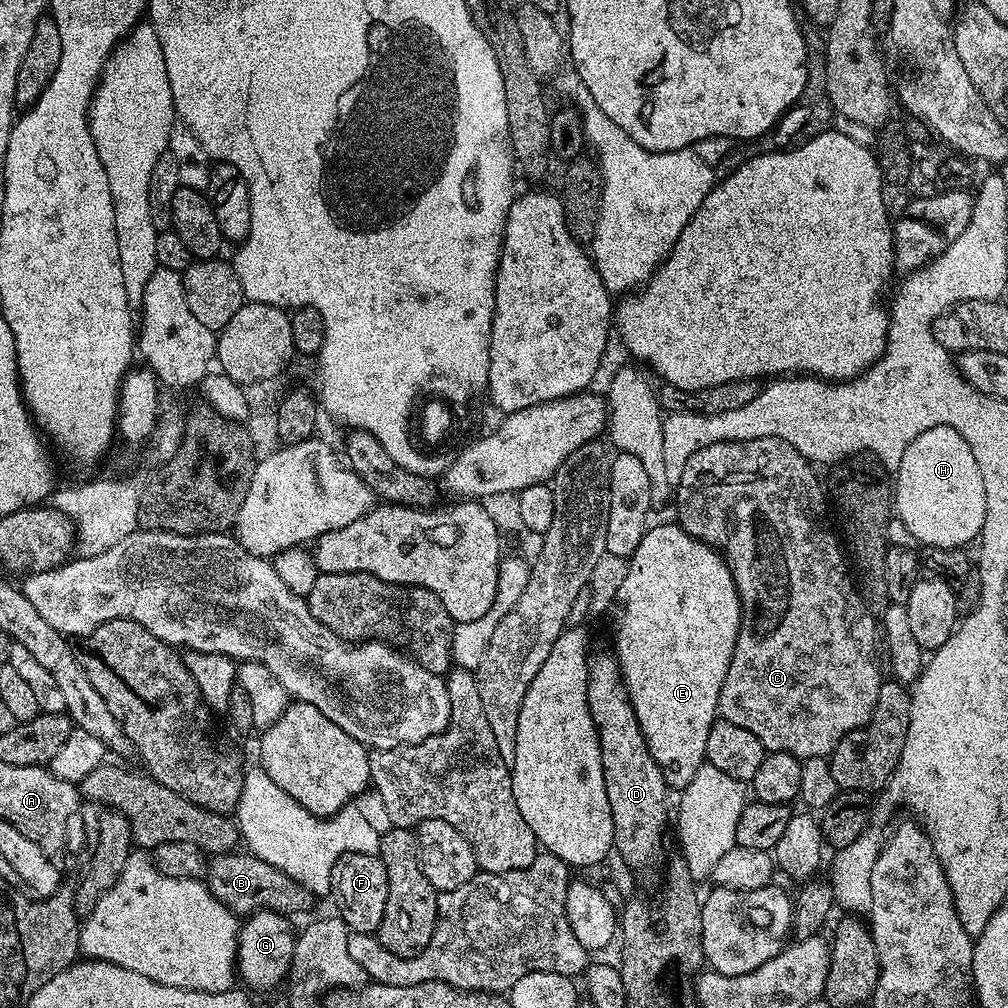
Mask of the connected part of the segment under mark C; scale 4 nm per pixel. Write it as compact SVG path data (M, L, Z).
M762 437L762 438L756 438L756 439L754 439L754 440L723 440L723 442L720 442L720 443L718 443L718 444L710 444L710 445L708 445L708 446L706 446L706 447L705 447L705 448L702 448L702 449L700 449L700 450L698 450L698 451L697 451L697 452L696 452L696 453L694 453L694 455L693 455L693 456L691 456L691 457L690 457L690 459L688 459L688 461L687 461L687 462L686 462L686 470L682 470L682 478L681 478L681 479L680 479L680 482L679 482L679 484L677 484L677 485L675 485L675 488L674 488L674 492L676 492L676 516L677 516L677 517L676 517L676 516L675 516L675 519L676 519L676 520L677 520L677 521L678 521L678 523L679 523L679 525L680 525L680 527L682 527L682 528L684 528L684 529L685 529L685 530L686 530L686 534L690 534L690 535L691 535L691 536L693 536L693 537L694 537L694 539L695 539L695 540L701 540L701 541L702 541L702 542L703 542L703 543L704 543L704 544L709 544L709 545L710 545L710 547L712 547L712 548L715 548L715 549L719 549L719 551L720 551L720 552L721 552L721 553L722 553L722 555L723 555L723 557L724 557L724 560L725 560L725 562L726 562L726 563L727 563L727 564L728 564L728 568L729 568L729 569L730 569L730 571L731 571L731 572L732 572L732 577L733 577L733 578L734 578L734 586L735 586L735 587L736 587L736 589L737 589L737 590L738 590L738 598L739 598L739 599L740 599L740 629L739 629L739 630L738 630L738 638L737 638L737 639L736 639L736 645L735 645L735 646L734 646L734 658L730 658L730 670L726 670L726 682L722 682L722 694L721 694L721 695L720 695L720 697L719 697L719 698L718 698L718 716L719 716L719 719L721 719L721 720L729 720L729 721L730 721L730 722L734 722L734 726L743 726L743 728L745 728L745 730L750 730L750 734L754 734L754 738L758 738L758 742L762 742L762 746L763 746L763 747L764 747L764 749L765 749L765 750L767 750L767 751L768 751L768 752L785 752L785 753L786 753L786 754L794 754L794 755L795 755L795 756L799 756L799 757L800 757L800 759L801 759L801 761L803 761L803 760L805 760L805 759L806 759L806 758L814 758L814 757L815 757L815 756L822 756L822 757L825 757L825 758L828 758L828 757L831 757L831 755L832 755L832 751L834 751L834 750L835 750L835 749L836 749L836 747L837 747L837 746L838 746L838 742L842 742L842 738L846 738L846 734L850 734L850 733L851 733L851 732L853 732L853 731L854 731L854 730L858 730L858 729L859 729L859 728L861 728L861 727L862 727L862 726L866 726L866 725L867 725L867 724L868 724L868 723L869 723L869 722L870 722L870 718L871 718L871 717L872 717L872 715L873 715L873 714L874 714L874 706L875 706L875 705L876 705L876 703L877 703L877 702L878 702L878 690L879 690L879 689L880 689L880 686L881 686L881 683L882 683L882 675L881 675L881 676L880 676L880 664L879 664L879 662L878 662L878 661L876 661L876 644L877 644L877 648L878 648L878 620L877 620L877 617L876 617L876 620L875 620L875 618L874 618L874 617L872 617L872 616L871 616L871 614L870 614L870 613L868 613L868 612L867 612L867 610L866 610L866 609L864 609L864 600L863 600L863 598L862 598L862 597L860 597L860 596L859 596L859 594L858 594L858 593L856 593L856 588L855 588L855 586L854 586L854 585L852 585L852 576L851 576L851 574L850 574L850 573L848 573L848 564L847 564L847 562L846 562L846 561L844 561L844 552L845 552L845 549L844 549L844 548L843 548L843 547L842 547L842 544L841 544L841 548L842 548L842 549L840 549L840 544L839 544L839 542L838 542L838 541L836 541L836 540L835 540L835 538L834 538L834 537L832 537L832 532L831 532L831 530L830 530L830 529L828 529L828 528L827 528L827 526L826 526L826 525L824 525L824 524L823 524L823 522L822 522L822 521L820 521L820 511L822 511L822 510L823 510L823 508L824 508L824 496L825 496L825 500L826 500L826 492L825 492L825 489L824 489L824 492L823 492L823 490L822 490L822 489L820 489L820 480L819 480L819 478L818 478L818 477L816 477L816 472L815 472L815 470L816 470L816 471L817 471L817 469L816 469L816 468L815 468L815 467L813 467L813 465L812 465L812 464L811 464L811 463L810 463L810 462L809 462L809 461L808 461L808 460L807 460L807 459L806 459L806 457L805 457L805 456L803 456L803 455L802 455L802 454L798 454L798 450L794 450L794 446L790 446L790 445L789 445L789 444L787 444L787 443L786 443L786 442L782 442L782 441L781 441L781 440L780 440L780 439L779 439L779 438L778 438L778 437Z

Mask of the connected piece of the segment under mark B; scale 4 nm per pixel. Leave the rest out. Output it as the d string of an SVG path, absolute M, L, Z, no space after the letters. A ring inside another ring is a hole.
M225 854L209 859L206 864L206 883L208 889L237 917L247 918L253 912L261 910L265 912L278 912L281 914L293 914L292 912L304 912L308 908L310 894L294 878L282 874L278 866L270 866L270 862L262 862L262 858L251 854L236 856L237 854Z

